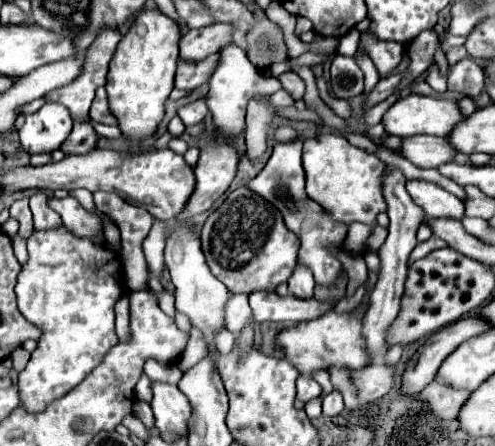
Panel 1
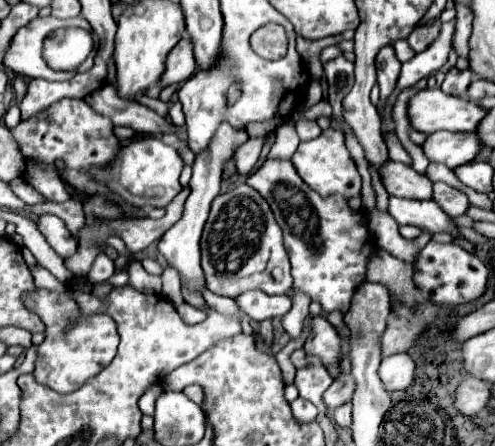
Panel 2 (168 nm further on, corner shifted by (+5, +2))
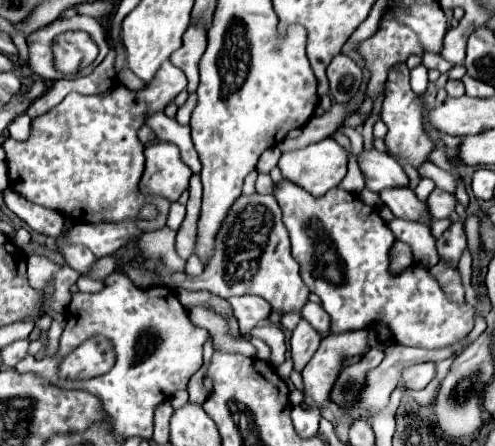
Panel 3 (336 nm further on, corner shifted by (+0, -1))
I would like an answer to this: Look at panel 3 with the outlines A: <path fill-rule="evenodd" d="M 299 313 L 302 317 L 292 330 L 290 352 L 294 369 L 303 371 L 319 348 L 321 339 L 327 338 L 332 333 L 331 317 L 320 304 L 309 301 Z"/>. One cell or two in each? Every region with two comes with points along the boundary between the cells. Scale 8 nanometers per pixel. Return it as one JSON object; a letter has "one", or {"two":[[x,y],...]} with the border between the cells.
{"A":{"two":[[302,318],[305,318],[310,323],[321,338]]}}

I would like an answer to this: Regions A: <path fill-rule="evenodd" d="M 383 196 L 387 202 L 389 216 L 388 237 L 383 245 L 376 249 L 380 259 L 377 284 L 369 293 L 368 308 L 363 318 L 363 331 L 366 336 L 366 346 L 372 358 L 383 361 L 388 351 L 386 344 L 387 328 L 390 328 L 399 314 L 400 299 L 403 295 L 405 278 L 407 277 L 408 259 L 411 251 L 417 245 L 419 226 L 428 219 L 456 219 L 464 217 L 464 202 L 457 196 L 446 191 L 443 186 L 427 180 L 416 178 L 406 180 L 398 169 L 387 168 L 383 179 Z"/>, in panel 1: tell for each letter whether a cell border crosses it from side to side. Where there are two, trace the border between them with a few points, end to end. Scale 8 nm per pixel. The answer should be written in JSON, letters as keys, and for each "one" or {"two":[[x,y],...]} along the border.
{"A":{"two":[[406,180],[406,193],[425,213],[426,217]]}}

